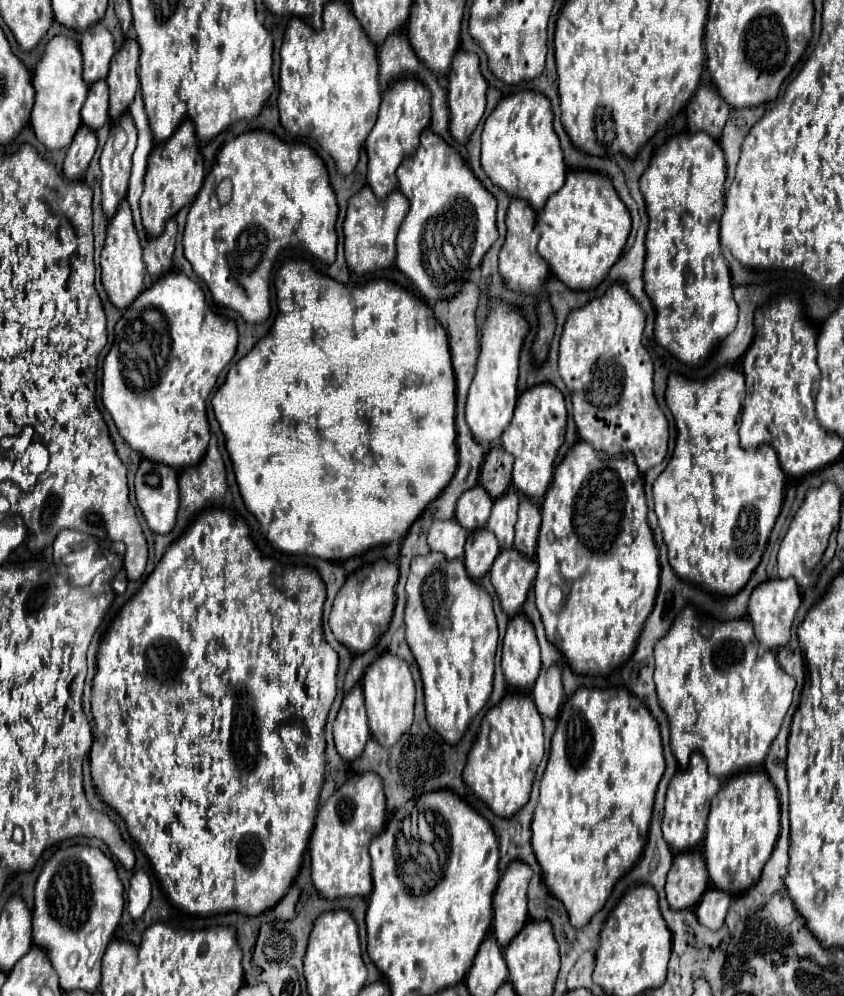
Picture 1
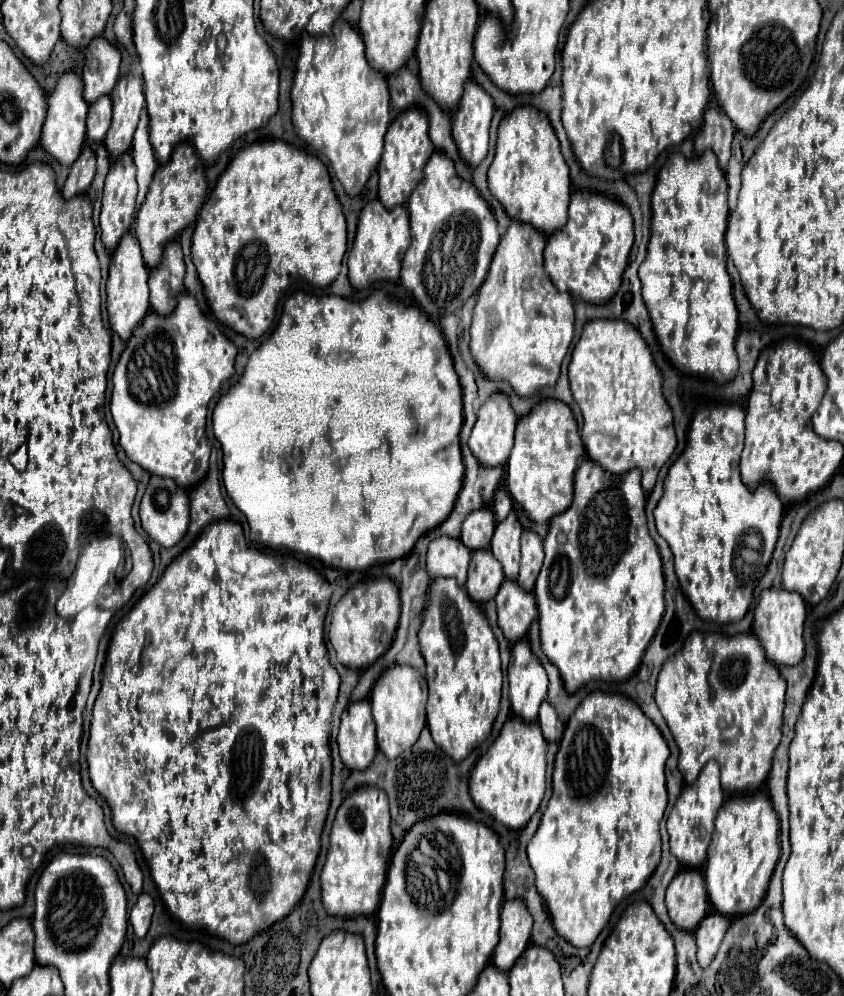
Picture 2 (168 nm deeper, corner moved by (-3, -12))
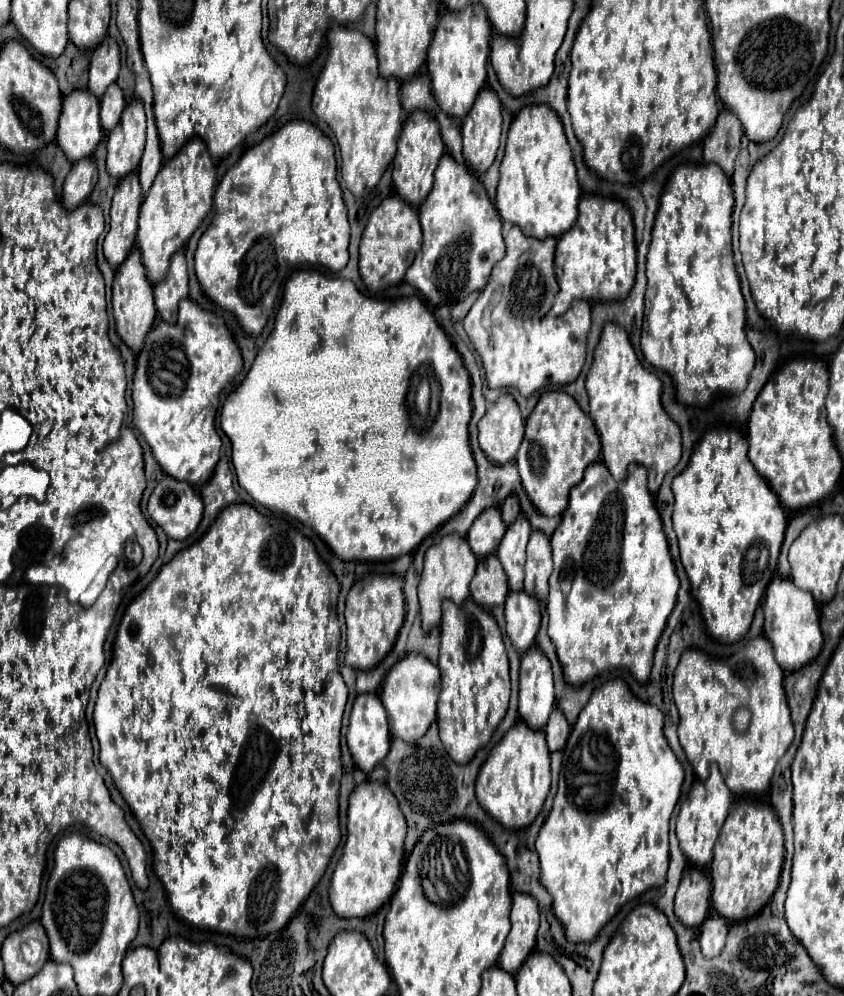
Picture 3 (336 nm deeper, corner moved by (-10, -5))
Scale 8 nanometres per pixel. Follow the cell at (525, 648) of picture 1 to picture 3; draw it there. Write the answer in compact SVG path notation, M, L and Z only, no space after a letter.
M532 645L524 655L522 655L522 665L520 665L520 717L532 725L532 729L544 729L544 721L548 721L548 715L554 709L554 675L552 675L552 665L548 657Z

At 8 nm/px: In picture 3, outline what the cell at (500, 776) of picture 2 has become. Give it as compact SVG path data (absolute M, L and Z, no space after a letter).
M518 721L502 737L502 741L490 751L486 763L482 765L478 779L476 779L476 799L482 805L482 809L490 817L494 817L498 823L502 823L508 829L520 829L520 827L528 827L536 819L536 815L540 813L540 809L546 801L548 791L550 791L550 751L544 741L544 731L530 729L526 721Z

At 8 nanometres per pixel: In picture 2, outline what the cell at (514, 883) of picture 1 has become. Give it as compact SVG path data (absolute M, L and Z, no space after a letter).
M507 900L501 910L501 940L493 954L493 964L501 972L509 972L521 952L529 946L533 916L529 914L523 900Z

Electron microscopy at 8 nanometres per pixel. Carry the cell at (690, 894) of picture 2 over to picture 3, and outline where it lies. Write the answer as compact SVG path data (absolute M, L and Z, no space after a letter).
M694 867L684 871L674 899L674 913L692 929L704 923L710 913L710 879L702 871Z

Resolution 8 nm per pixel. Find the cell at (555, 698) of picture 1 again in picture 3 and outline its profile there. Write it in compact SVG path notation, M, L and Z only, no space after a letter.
M560 709L552 711L544 731L546 731L546 741L548 741L550 751L558 751L566 745L566 739L570 735L570 725L568 725L564 713L560 713Z

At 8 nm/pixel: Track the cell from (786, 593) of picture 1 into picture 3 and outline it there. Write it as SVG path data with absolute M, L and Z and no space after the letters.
M774 577L764 597L764 637L774 645L774 657L784 671L800 669L812 661L822 647L822 631L818 625L818 609L812 593L796 587L792 579Z

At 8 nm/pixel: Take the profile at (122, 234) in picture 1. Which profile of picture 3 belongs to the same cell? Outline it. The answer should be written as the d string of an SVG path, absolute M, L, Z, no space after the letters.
M136 247L128 253L124 263L116 269L114 287L112 287L112 313L114 313L118 335L134 353L138 353L144 341L144 333L148 333L148 329L152 327L156 319L156 307L152 301L152 283L146 277L146 267L142 265L140 251Z

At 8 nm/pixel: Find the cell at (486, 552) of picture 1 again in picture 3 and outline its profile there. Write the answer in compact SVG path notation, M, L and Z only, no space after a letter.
M486 555L478 559L476 575L470 583L470 597L480 607L502 605L508 595L508 577L496 555Z

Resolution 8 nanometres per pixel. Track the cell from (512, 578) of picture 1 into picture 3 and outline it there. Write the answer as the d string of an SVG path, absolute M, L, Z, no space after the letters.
M510 591L504 603L506 633L518 653L534 645L536 629L540 627L540 603L526 591Z

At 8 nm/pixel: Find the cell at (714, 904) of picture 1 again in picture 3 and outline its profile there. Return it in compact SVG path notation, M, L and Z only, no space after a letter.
M708 917L700 927L700 947L706 959L720 955L728 935L728 921L724 917Z

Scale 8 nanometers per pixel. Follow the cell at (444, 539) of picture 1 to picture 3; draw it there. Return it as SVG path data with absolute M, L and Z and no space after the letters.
M448 533L444 535L438 543L434 543L424 557L424 571L420 577L420 587L418 587L418 597L420 597L420 609L422 609L422 627L424 631L436 627L440 623L440 607L442 603L454 601L460 605L460 601L468 599L468 585L474 577L476 571L476 555L468 547L468 541L460 537L458 533Z

